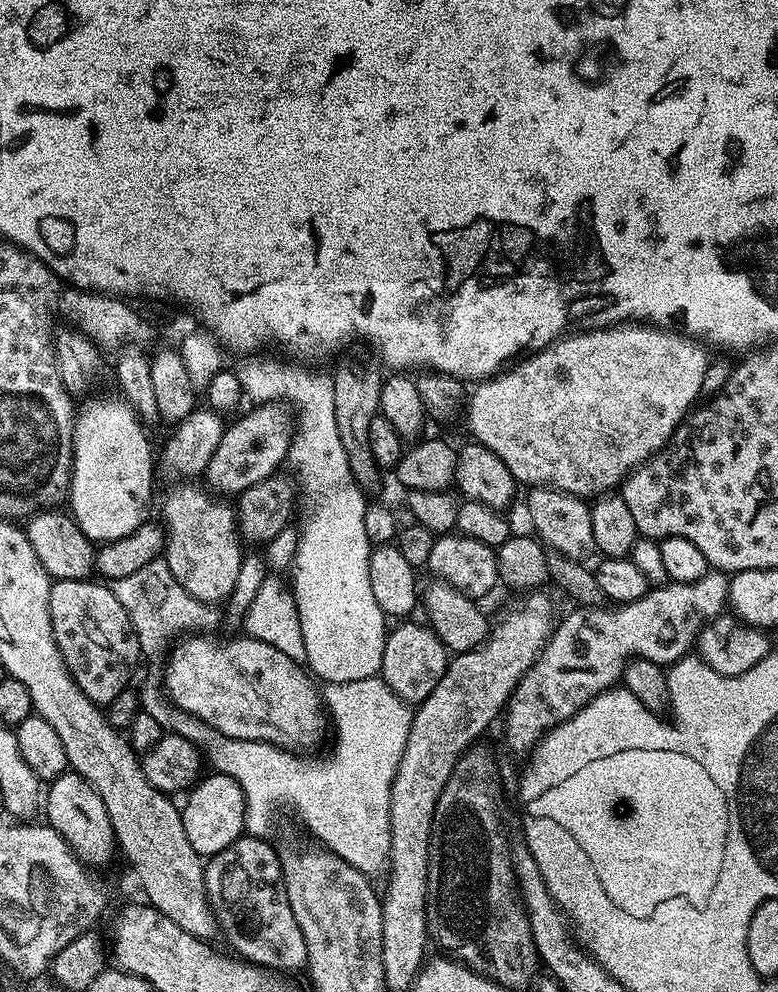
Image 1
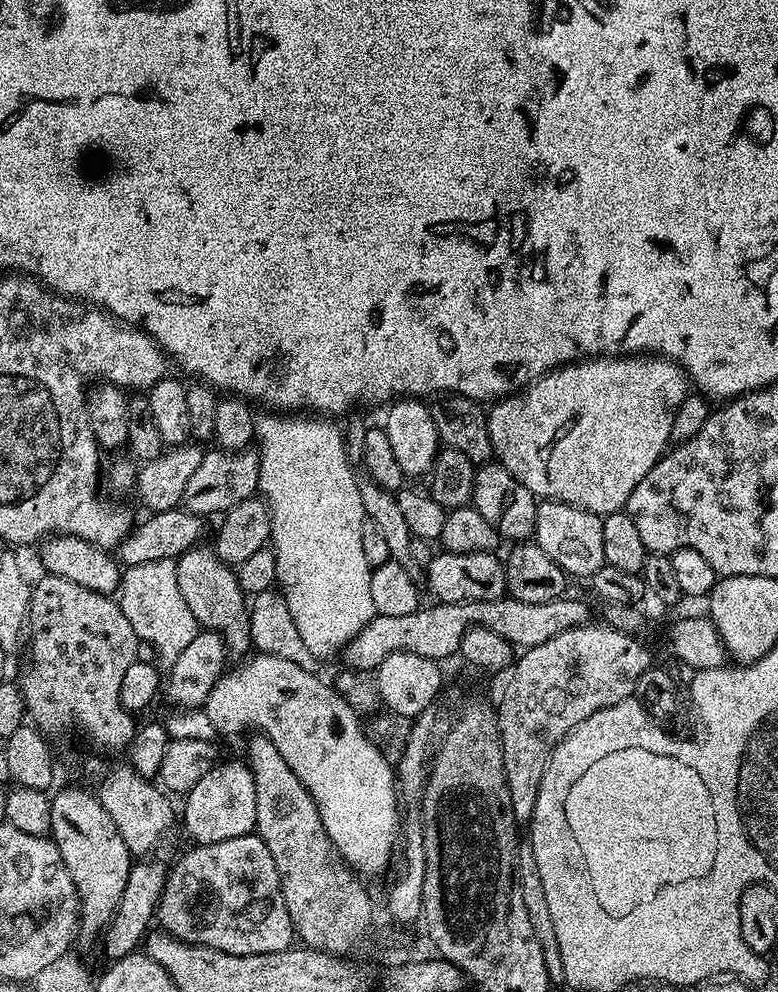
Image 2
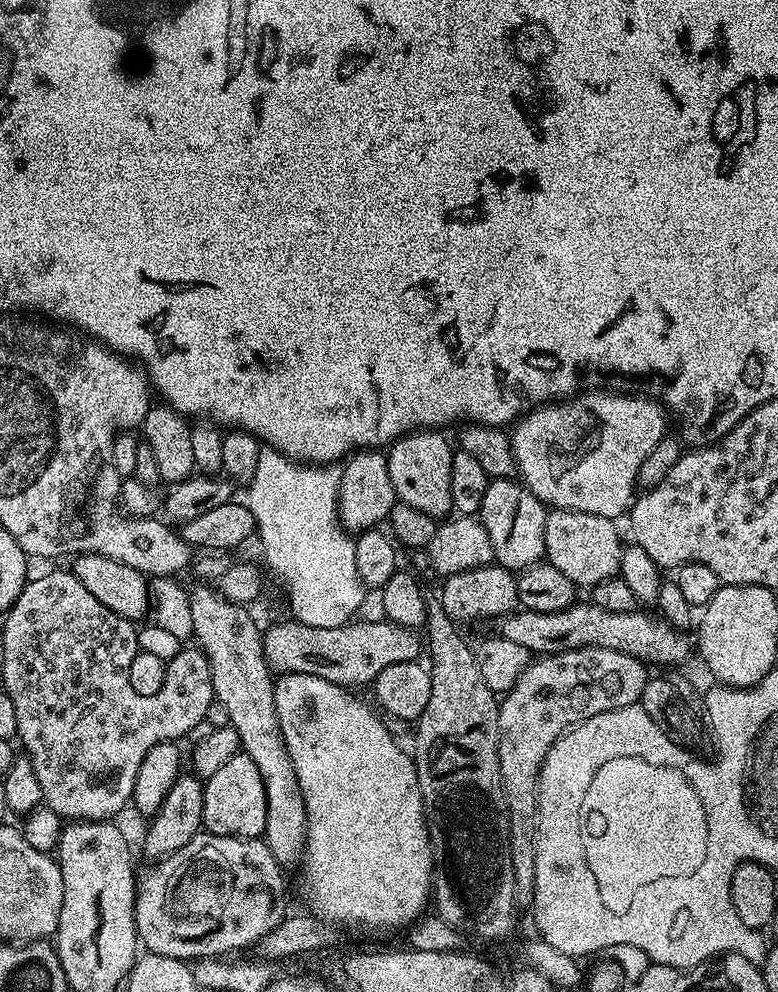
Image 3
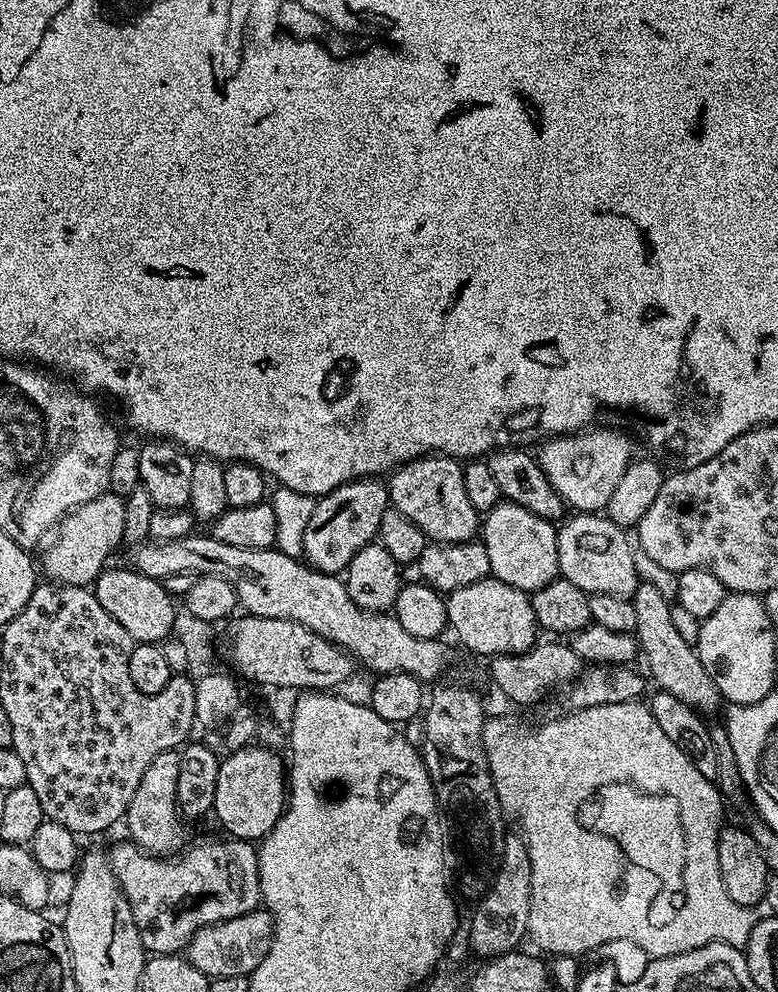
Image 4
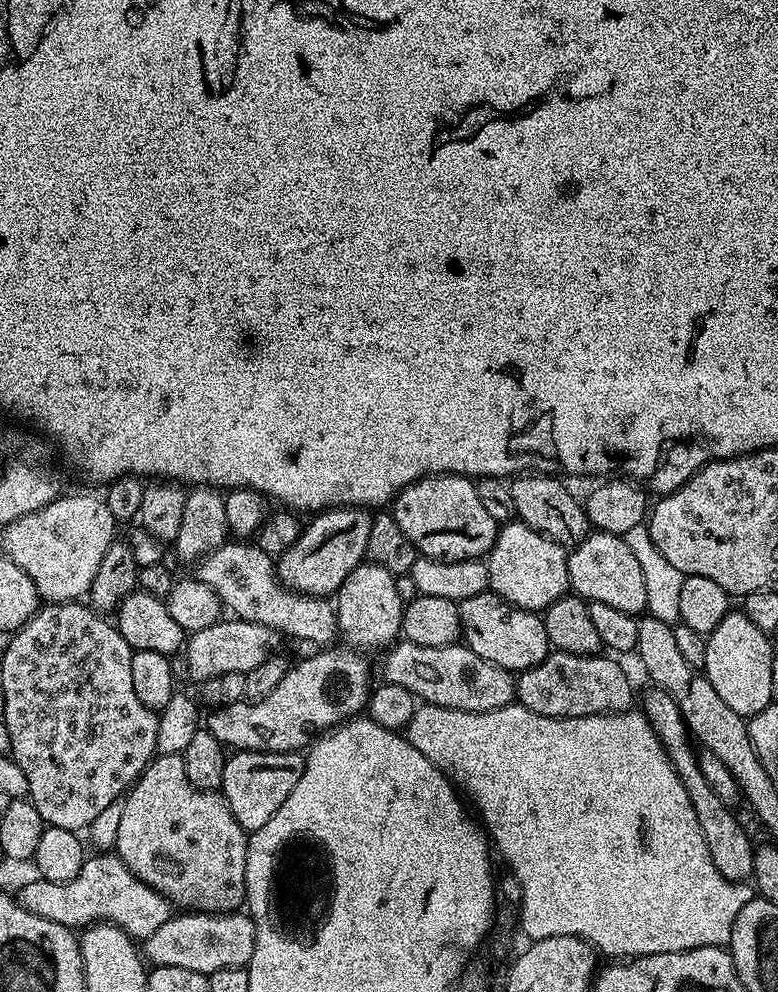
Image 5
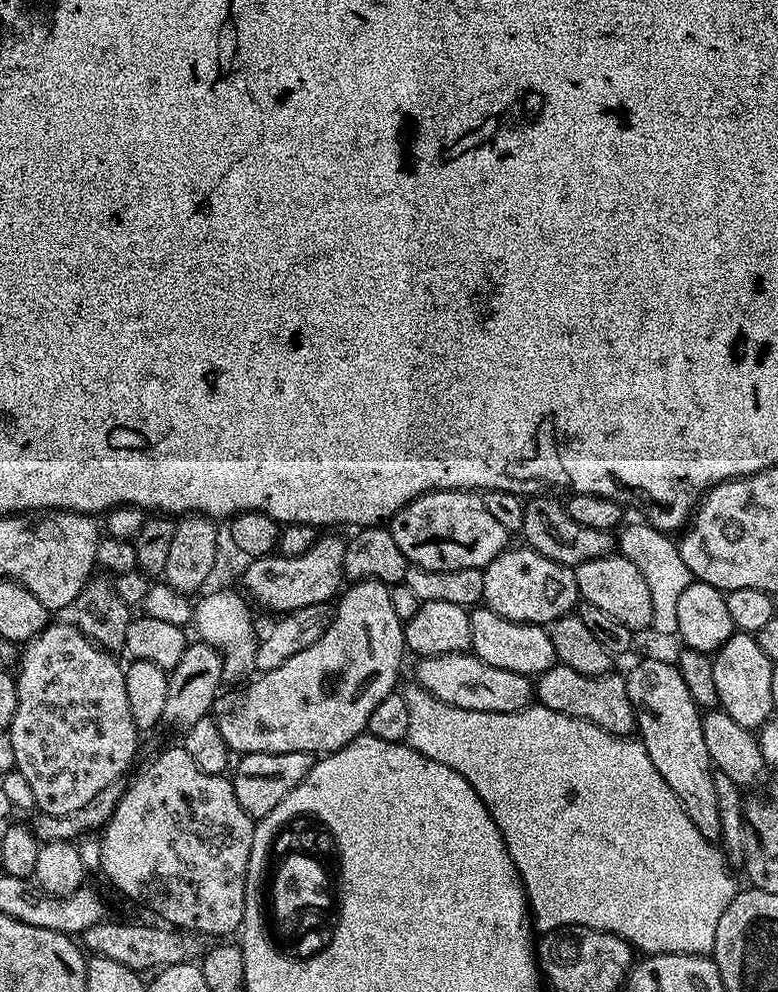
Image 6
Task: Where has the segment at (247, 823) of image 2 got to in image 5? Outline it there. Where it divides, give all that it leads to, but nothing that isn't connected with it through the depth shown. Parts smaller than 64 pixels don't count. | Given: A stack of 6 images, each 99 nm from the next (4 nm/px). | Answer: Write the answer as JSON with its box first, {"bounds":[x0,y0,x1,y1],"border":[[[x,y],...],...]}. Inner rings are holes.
{"bounds":[220,750,304,834],"border":[[[237,750],[233,757],[224,761],[224,773],[220,783],[222,793],[224,792],[223,803],[232,811],[234,818],[243,826],[245,832],[249,834],[256,832],[262,826],[266,826],[266,822],[270,822],[270,818],[278,814],[278,806],[282,806],[282,802],[290,798],[290,790],[298,786],[298,778],[302,778],[303,769],[304,756],[300,752],[242,752]]]}

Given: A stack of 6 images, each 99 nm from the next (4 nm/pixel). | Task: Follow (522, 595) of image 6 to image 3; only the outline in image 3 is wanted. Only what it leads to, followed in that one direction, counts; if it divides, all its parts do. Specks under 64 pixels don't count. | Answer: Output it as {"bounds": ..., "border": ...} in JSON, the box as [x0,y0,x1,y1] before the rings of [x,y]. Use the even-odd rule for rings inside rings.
{"bounds":[478,478,549,570],"border":[[[512,478],[492,480],[486,490],[486,496],[482,498],[478,518],[482,522],[482,526],[486,526],[486,534],[490,534],[490,542],[494,546],[495,563],[499,564],[501,568],[511,568],[513,570],[523,570],[529,568],[531,564],[541,563],[545,559],[544,531],[546,530],[548,513],[549,509],[545,504],[529,488],[524,487],[523,483]]]}

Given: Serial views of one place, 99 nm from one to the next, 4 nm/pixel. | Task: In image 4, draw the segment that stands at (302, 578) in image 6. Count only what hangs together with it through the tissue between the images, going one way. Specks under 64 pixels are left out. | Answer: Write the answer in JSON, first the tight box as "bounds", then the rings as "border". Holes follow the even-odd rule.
{"bounds":[303,478,389,573],"border":[[[357,478],[348,484],[339,484],[333,492],[326,493],[313,503],[310,522],[306,524],[304,531],[303,559],[318,572],[343,573],[347,569],[348,563],[354,558],[354,554],[358,554],[358,550],[362,550],[376,540],[378,526],[382,522],[382,514],[386,514],[389,506],[388,489],[379,479]]]}

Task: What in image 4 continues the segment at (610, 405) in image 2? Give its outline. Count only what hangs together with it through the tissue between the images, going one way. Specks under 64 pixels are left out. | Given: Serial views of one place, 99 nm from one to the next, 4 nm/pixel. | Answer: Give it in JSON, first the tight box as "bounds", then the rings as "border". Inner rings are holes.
{"bounds":[538,426,634,514],"border":[[[592,426],[587,430],[573,432],[566,436],[553,436],[539,445],[541,448],[540,452],[538,451],[538,463],[550,486],[554,486],[554,490],[563,498],[569,509],[580,514],[596,514],[607,509],[610,494],[614,494],[614,486],[618,486],[618,478],[622,478],[622,474],[628,469],[634,456],[632,444],[628,441],[626,433],[615,432],[612,428],[596,427]]]}

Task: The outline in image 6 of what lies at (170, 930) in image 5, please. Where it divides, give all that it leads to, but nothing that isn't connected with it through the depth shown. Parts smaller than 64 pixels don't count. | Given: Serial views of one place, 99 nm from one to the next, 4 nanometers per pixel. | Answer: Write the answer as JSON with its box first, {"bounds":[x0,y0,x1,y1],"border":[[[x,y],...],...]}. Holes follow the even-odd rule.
{"bounds":[81,920,202,972],"border":[[[103,920],[81,933],[83,947],[93,955],[101,955],[112,961],[120,962],[137,972],[147,972],[166,965],[182,964],[193,961],[202,950],[201,939],[193,933],[157,924],[128,924]],[[200,941],[200,942],[199,942]],[[197,954],[197,956],[195,956]]]}

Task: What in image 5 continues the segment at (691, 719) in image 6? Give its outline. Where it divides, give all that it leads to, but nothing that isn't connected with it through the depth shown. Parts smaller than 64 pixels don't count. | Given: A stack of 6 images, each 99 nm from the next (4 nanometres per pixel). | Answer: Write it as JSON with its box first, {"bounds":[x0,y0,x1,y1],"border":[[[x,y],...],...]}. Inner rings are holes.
{"bounds":[642,686,756,882],"border":[[[652,686],[649,689],[644,696],[644,705],[642,705],[644,717],[648,719],[654,734],[660,740],[660,745],[664,747],[664,753],[670,758],[682,786],[686,786],[686,794],[690,794],[690,804],[694,806],[694,814],[698,818],[698,826],[702,830],[702,837],[709,848],[714,866],[717,867],[722,878],[729,882],[744,879],[747,881],[752,875],[754,866],[754,854],[756,853],[754,843],[752,844],[751,838],[748,837],[747,830],[740,825],[739,818],[732,813],[735,811],[729,805],[724,804],[722,798],[718,798],[714,790],[710,790],[710,782],[702,778],[702,770],[696,761],[698,752],[696,748],[694,750],[688,745],[690,733],[684,716],[678,708],[678,702],[674,702],[674,698],[661,688]]]}

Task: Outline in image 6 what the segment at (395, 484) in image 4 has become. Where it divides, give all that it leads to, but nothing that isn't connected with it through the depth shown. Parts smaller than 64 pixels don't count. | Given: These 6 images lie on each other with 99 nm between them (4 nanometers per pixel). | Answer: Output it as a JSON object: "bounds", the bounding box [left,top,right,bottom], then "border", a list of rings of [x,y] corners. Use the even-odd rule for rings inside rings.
{"bounds":[390,488,510,570],"border":[[[462,488],[424,492],[392,515],[390,531],[409,565],[422,570],[484,568],[510,544],[506,526],[501,526],[486,510],[483,495]]]}

